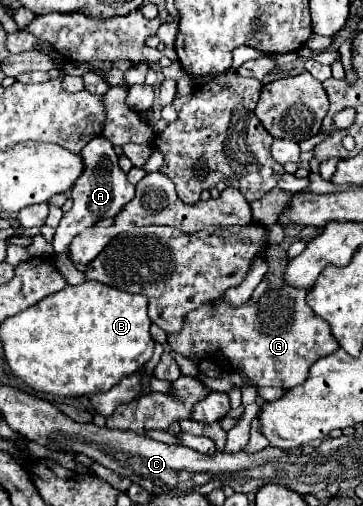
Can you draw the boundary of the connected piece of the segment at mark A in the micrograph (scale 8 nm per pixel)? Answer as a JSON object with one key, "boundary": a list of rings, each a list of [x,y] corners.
{"boundary":[[[103,136],[93,138],[81,152],[81,158],[85,160],[85,170],[81,174],[81,178],[77,180],[77,184],[73,186],[73,208],[69,212],[63,214],[61,224],[55,232],[55,240],[53,240],[53,248],[55,252],[65,252],[71,244],[71,240],[83,232],[85,228],[95,226],[99,220],[105,218],[115,218],[119,214],[119,210],[133,200],[135,196],[135,188],[129,184],[125,172],[119,168],[119,158],[113,150],[113,144],[109,140],[105,140]]]}

